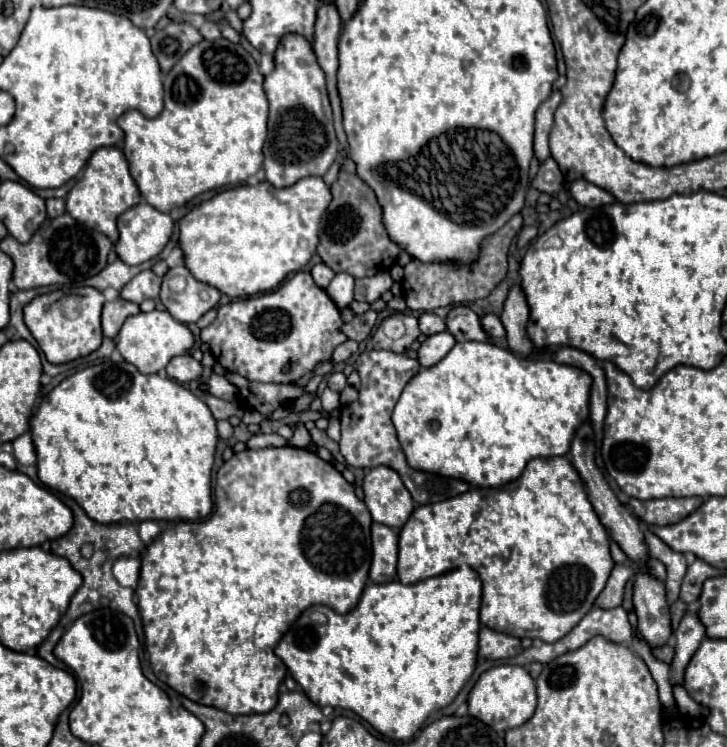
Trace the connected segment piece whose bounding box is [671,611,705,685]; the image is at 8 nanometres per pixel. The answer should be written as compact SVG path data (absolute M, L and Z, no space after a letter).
M685 611L677 631L675 631L675 657L671 663L671 685L683 685L683 673L687 663L691 661L693 653L701 645L705 637L705 625L701 623L699 615L693 611Z

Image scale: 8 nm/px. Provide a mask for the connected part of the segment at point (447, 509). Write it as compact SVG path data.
M549 457L549 459L531 459L523 471L523 475L503 487L497 489L469 489L467 493L461 493L457 497L451 497L449 501L441 501L441 503L433 503L433 505L419 505L409 521L403 525L401 533L399 533L399 565L397 565L397 575L401 583L417 583L441 573L447 573L451 569L457 567L471 567L479 573L481 581L483 581L483 603L481 603L481 623L489 629L513 635L513 637L531 637L531 639L541 639L545 643L555 643L559 641L563 635L567 635L595 605L595 599L599 597L599 593L605 589L607 579L615 567L615 561L611 557L609 551L609 531L607 527L599 521L587 491L585 491L585 483L581 481L579 473L575 471L575 467L571 465L571 461L567 457Z

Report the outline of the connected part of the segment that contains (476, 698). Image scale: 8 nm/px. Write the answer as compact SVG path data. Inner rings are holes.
M499 665L485 671L469 693L469 715L485 721L497 731L507 731L529 721L537 707L535 681L525 667L519 665Z

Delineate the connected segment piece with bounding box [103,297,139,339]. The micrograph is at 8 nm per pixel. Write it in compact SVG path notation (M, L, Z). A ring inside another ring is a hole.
M121 297L115 301L107 301L103 305L103 335L113 339L119 333L125 319L137 313L139 313L139 305L133 305Z

